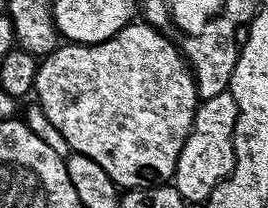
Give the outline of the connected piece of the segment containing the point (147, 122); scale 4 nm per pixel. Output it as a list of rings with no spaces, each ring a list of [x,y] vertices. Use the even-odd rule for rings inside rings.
[[[131,21],[119,35],[108,41],[99,43],[63,42],[51,55],[47,55],[38,63],[38,72],[35,74],[32,91],[35,96],[38,94],[38,103],[42,106],[43,117],[58,130],[59,137],[70,146],[69,150],[73,154],[92,157],[92,161],[96,161],[96,165],[100,165],[100,169],[104,169],[104,173],[108,173],[108,177],[112,177],[112,181],[119,189],[169,184],[173,180],[180,151],[193,129],[194,112],[200,107],[198,90],[194,84],[194,73],[190,70],[186,58],[179,51],[177,42],[173,38],[169,39],[170,37],[169,34],[158,31],[145,21]]]

